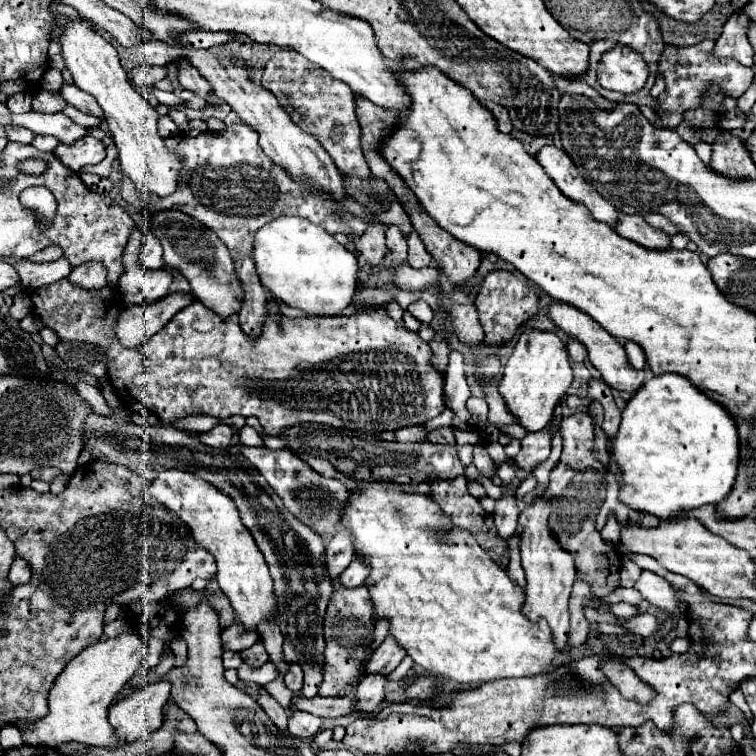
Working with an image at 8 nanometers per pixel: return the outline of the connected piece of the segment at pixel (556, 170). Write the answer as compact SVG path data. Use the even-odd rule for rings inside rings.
M544 145L536 153L536 159L550 175L550 179L554 179L560 191L570 199L584 203L596 221L604 221L608 225L614 225L618 221L618 211L610 203L606 203L606 199L602 199L602 195L586 179L578 175L574 163L562 149L554 145Z

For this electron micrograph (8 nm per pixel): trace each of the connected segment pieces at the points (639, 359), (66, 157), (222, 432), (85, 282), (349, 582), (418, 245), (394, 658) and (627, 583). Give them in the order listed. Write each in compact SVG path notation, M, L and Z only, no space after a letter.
M626 341L624 343L624 349L626 349L626 355L628 355L628 363L634 365L636 369L644 369L646 367L646 359L642 355L642 349L636 345L636 343L630 343Z
M86 135L82 139L78 139L78 143L74 143L74 147L66 147L60 143L54 153L66 167L70 167L72 171L80 171L86 165L100 163L106 157L106 147L100 139Z
M216 425L212 431L202 433L200 439L202 439L202 443L206 443L214 449L228 449L234 433L236 433L236 429L232 425Z
M88 261L74 267L68 279L78 287L88 287L88 289L102 289L108 283L106 267L98 261Z
M358 555L352 559L352 563L342 571L340 575L340 581L346 585L346 587L358 587L366 581L366 577L370 575L370 567L366 565L366 561Z
M412 231L408 235L408 263L412 267L416 267L416 269L426 267L426 265L432 265L432 257L424 249L424 245L422 245L422 241L420 241L420 237L418 237L416 231Z
M386 635L382 645L370 657L366 673L384 673L384 675L388 675L400 665L400 661L404 657L406 657L406 651L402 649L402 645L392 635Z
M630 559L622 561L622 571L620 571L620 585L622 587L634 587L634 583L638 581L640 575L642 575L642 569L634 561L630 561Z

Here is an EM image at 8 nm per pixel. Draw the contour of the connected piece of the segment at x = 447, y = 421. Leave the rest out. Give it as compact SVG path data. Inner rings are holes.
M446 408L438 417L428 420L425 423L428 432L443 426L452 426L454 420L454 413L449 408Z

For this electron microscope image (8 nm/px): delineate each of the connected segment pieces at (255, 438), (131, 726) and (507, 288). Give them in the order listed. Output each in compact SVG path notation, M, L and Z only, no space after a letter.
M250 425L242 427L242 431L240 431L240 443L242 445L250 445L250 447L262 447L264 445L262 437Z
M158 681L138 689L134 695L110 707L110 725L128 743L148 737L162 727L162 709L170 697L170 683Z
M496 269L484 279L484 285L480 287L480 293L476 295L476 309L486 333L486 343L498 345L512 339L516 327L528 321L538 311L538 291L532 289L522 277L510 271Z

